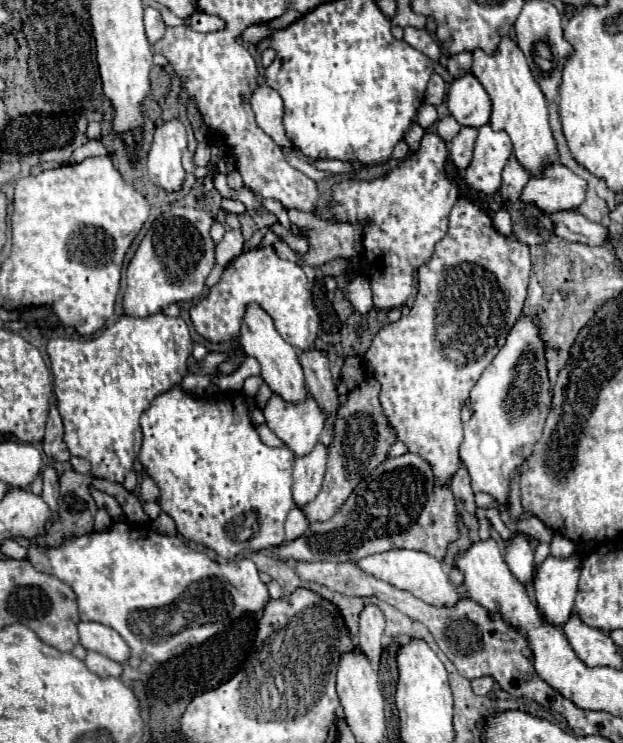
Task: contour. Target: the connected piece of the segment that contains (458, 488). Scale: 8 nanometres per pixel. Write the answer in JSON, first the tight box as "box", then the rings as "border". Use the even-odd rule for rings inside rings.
{"box":[450,467,476,515],"border":[[[460,467],[458,473],[452,477],[450,491],[452,491],[454,497],[464,505],[464,509],[466,509],[470,515],[476,513],[476,505],[474,505],[474,495],[472,495],[472,487],[470,487],[470,479],[468,479],[468,471],[464,471],[464,467]]]}

